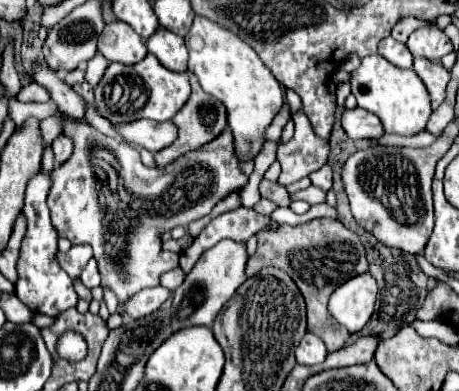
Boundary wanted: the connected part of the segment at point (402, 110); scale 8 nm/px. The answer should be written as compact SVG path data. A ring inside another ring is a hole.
M368 55L362 59L360 67L352 73L350 85L352 85L352 95L358 101L358 107L378 115L386 133L416 135L426 129L432 107L424 83L412 69L396 69L384 57Z

